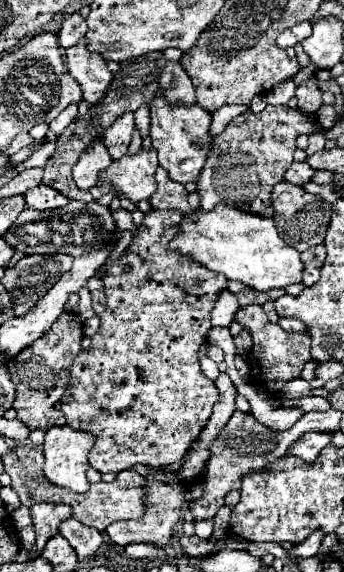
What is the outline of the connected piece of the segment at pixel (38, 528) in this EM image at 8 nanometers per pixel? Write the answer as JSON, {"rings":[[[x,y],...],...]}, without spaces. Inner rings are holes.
{"rings":[[[63,503],[47,505],[47,507],[33,505],[31,517],[36,534],[37,553],[41,553],[47,539],[51,539],[53,535],[59,533],[59,523],[73,517],[73,509],[71,509],[71,505],[63,505]]]}

